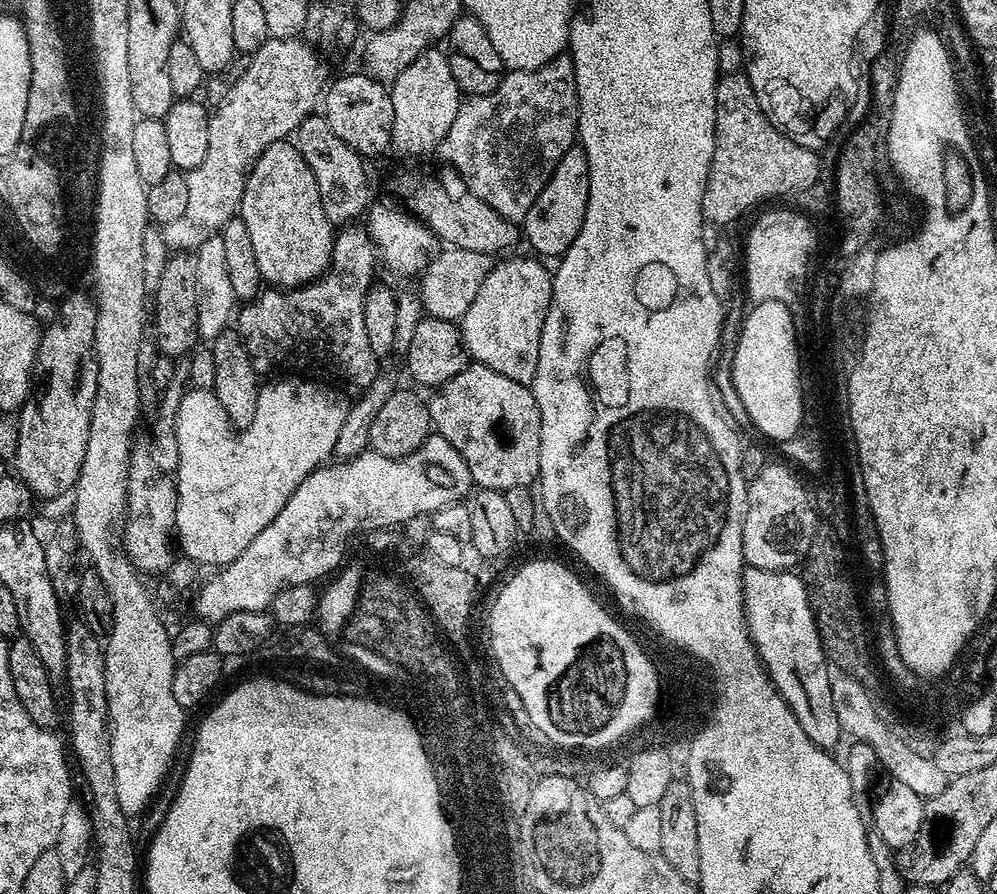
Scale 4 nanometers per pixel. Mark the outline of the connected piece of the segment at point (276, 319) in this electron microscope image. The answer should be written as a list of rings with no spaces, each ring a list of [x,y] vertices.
[[[348,226],[335,233],[332,241],[332,263],[320,279],[293,290],[261,291],[255,300],[245,303],[239,309],[240,338],[250,354],[254,370],[261,377],[271,377],[273,374],[307,374],[312,378],[337,376],[338,379],[360,388],[359,390],[366,390],[376,380],[378,357],[374,350],[370,350],[370,342],[366,339],[366,294],[377,279],[378,253],[367,231],[363,227],[356,227],[360,226]]]

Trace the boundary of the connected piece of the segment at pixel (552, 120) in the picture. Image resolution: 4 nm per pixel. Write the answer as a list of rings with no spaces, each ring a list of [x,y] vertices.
[[[561,54],[533,72],[509,71],[490,94],[461,99],[454,123],[440,143],[438,156],[448,163],[445,165],[451,171],[459,174],[462,182],[466,182],[470,194],[482,198],[486,206],[498,210],[498,214],[506,219],[523,222],[530,206],[534,206],[538,194],[542,194],[546,182],[552,177],[562,154],[577,143],[579,131],[580,103],[572,57]]]

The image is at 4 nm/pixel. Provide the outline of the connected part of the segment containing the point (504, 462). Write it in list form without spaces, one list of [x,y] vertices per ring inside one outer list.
[[[472,362],[454,378],[450,378],[450,382],[441,384],[433,396],[436,397],[429,399],[427,406],[435,435],[446,438],[446,442],[450,442],[450,446],[462,454],[466,466],[470,466],[473,485],[505,493],[511,487],[529,487],[537,483],[540,474],[542,418],[529,385],[514,382],[490,370],[485,364]]]

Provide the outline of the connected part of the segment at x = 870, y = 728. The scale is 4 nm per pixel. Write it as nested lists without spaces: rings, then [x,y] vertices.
[[[840,674],[832,681],[834,712],[837,715],[838,725],[841,726],[843,735],[847,739],[855,742],[860,741],[872,746],[878,755],[879,765],[886,768],[891,779],[902,786],[910,786],[914,794],[922,798],[929,798],[938,795],[947,787],[950,778],[939,768],[935,760],[930,762],[915,761],[913,755],[904,747],[903,743],[897,739],[897,735],[888,732],[887,728],[876,719],[872,707],[868,704],[868,691],[864,684],[859,684],[855,678],[845,674]]]

